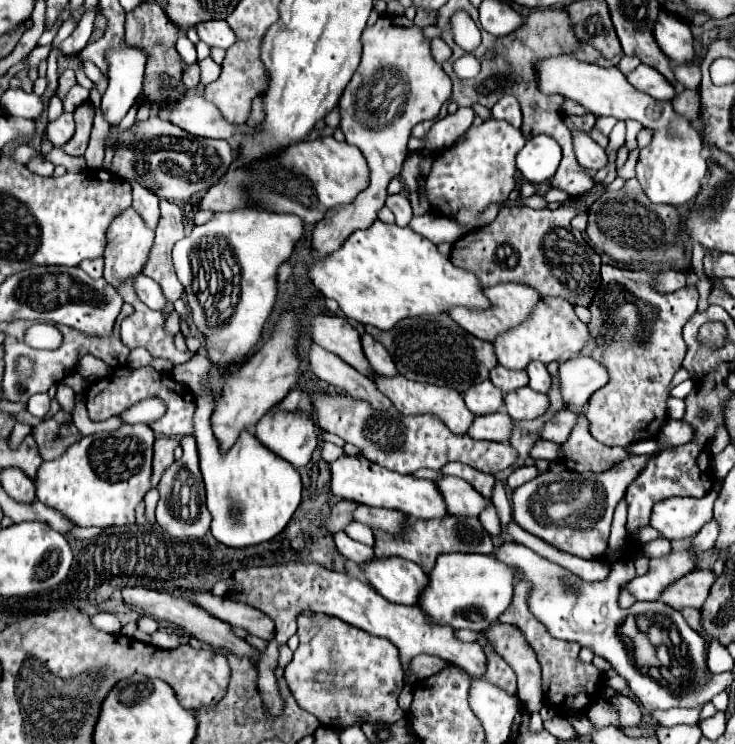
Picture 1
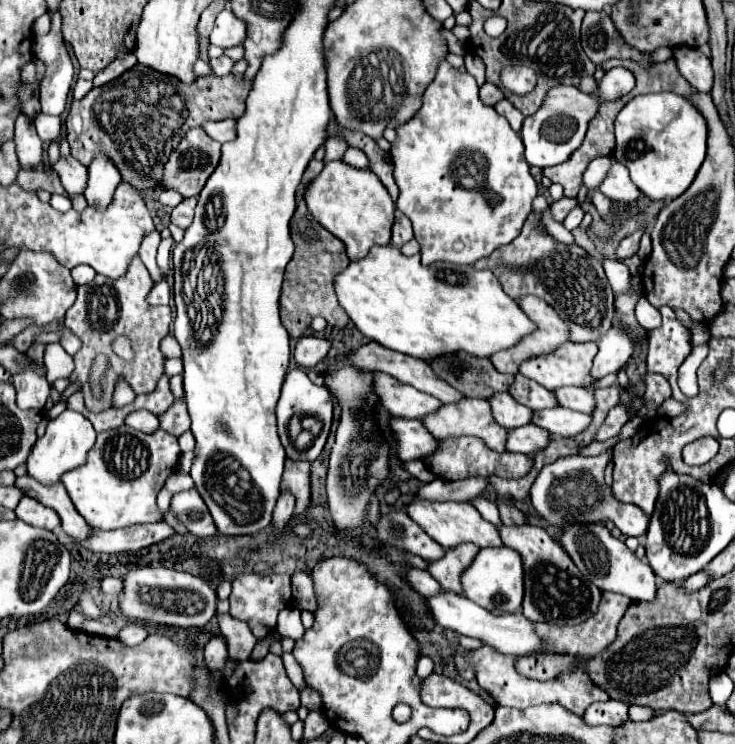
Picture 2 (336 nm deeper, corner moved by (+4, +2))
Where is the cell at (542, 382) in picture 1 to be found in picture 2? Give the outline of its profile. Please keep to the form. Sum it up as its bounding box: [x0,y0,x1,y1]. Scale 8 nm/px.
[555,387,595,415]

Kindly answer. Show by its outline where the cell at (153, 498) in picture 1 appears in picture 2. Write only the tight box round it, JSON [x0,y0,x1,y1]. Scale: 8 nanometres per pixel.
[125,411,159,431]

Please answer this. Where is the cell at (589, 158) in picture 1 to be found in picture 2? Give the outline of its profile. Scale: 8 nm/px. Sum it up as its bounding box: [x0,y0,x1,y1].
[601,163,641,205]

